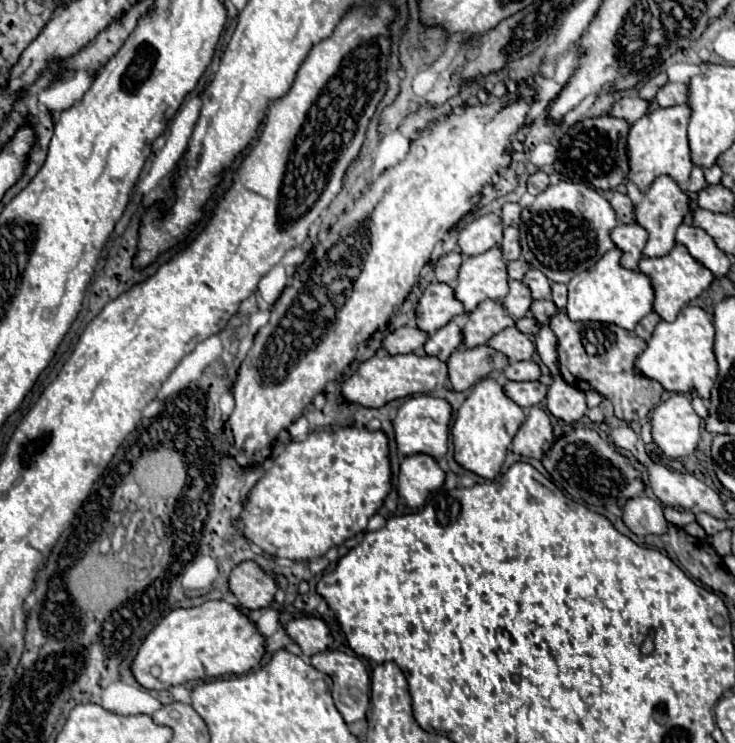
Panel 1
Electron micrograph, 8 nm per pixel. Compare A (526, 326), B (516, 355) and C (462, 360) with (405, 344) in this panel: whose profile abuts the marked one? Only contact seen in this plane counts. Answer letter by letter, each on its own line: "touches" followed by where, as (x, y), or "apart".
A: apart
B: apart
C: apart

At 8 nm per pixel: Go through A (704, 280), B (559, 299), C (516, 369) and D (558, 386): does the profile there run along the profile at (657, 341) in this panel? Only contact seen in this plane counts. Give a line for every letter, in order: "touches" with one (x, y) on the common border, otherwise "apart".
A: touches (675, 316)
B: apart
C: apart
D: apart

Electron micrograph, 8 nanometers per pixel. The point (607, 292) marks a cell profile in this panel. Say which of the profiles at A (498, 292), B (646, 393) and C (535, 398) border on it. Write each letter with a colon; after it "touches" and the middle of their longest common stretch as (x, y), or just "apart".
A: apart
B: touches (596, 321)
C: apart

